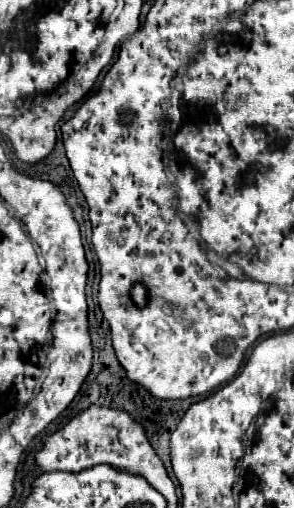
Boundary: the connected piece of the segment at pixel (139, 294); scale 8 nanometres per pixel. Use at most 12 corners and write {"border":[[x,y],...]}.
{"border":[[131,286],[131,300],[139,308],[147,304],[147,288]]}

